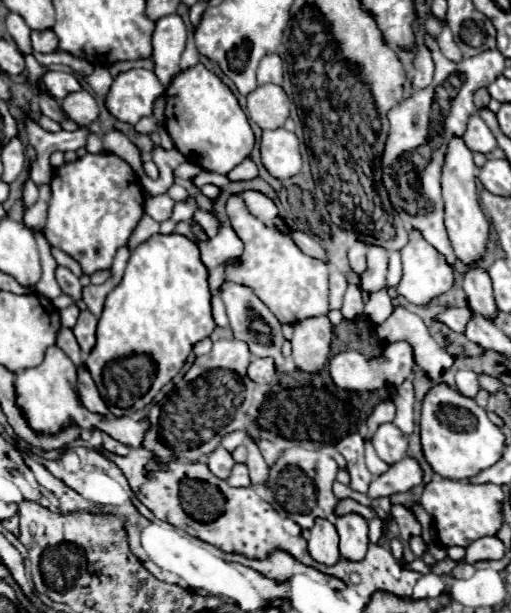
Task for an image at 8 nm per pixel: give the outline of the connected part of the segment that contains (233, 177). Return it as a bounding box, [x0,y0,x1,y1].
[227,158,257,182]

